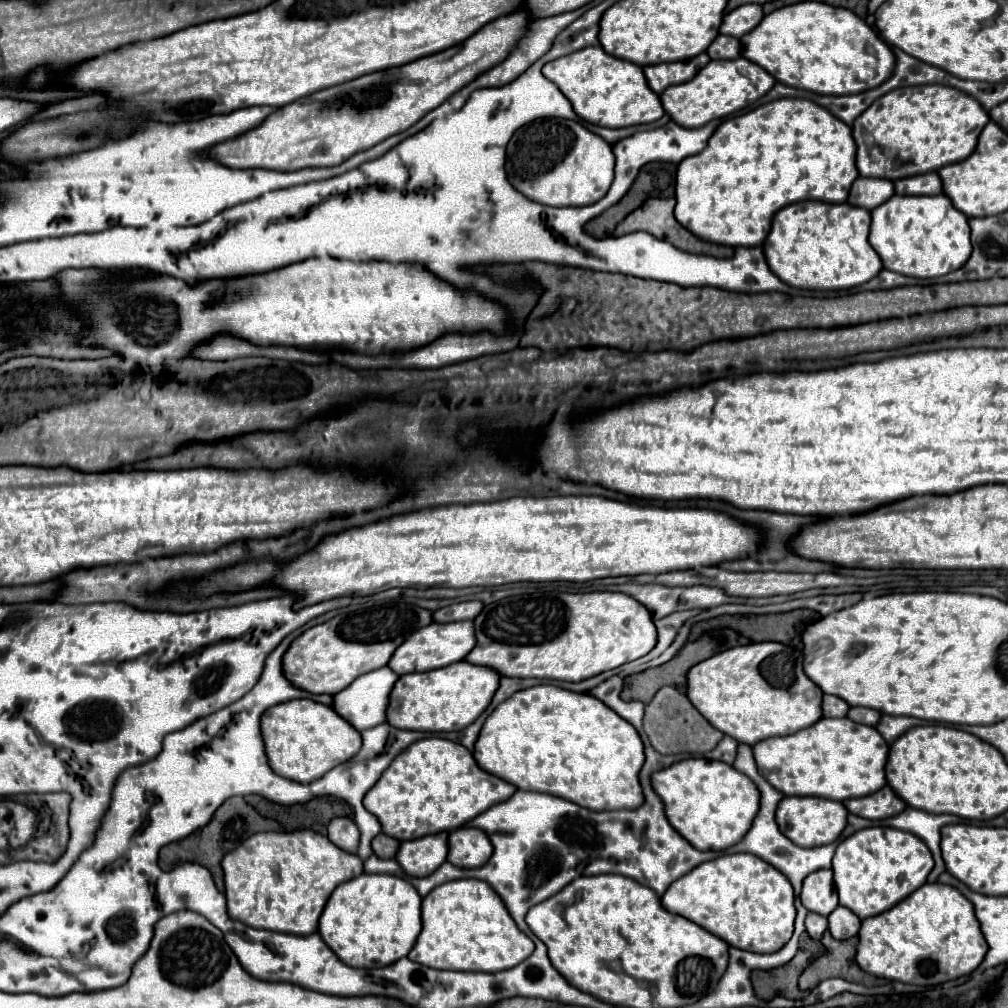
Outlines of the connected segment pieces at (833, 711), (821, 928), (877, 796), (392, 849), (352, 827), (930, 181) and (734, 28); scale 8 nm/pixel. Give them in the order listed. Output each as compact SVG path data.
M826 694L826 696L824 696L824 702L822 702L822 710L824 710L824 716L826 716L826 718L832 718L832 716L842 718L842 716L848 714L850 706L848 706L842 698Z
M808 912L808 916L806 916L806 932L810 934L810 938L820 940L822 934L826 932L826 928L828 928L828 920L824 916Z
M884 786L882 790L864 798L850 798L844 802L844 806L848 808L848 812L868 820L884 820L896 816L906 808L904 800L898 798L890 786Z
M378 834L374 840L372 840L372 850L378 858L394 858L396 852L398 852L398 840L394 840L392 836L386 836L386 834Z
M334 818L328 824L328 838L338 848L342 848L346 852L356 852L360 832L358 832L354 820L350 820L350 818Z
M926 172L894 182L896 194L942 194L942 180L936 172Z
M760 4L738 6L736 10L732 10L724 16L722 26L720 26L720 34L742 38L750 30L754 30L758 26L758 22L762 22L762 18L764 18L764 12L762 12Z

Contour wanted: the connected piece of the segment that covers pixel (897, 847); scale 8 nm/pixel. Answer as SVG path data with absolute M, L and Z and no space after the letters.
M882 826L858 830L850 838L842 840L832 860L840 904L850 908L856 916L860 916L860 920L876 916L910 896L926 882L932 868L934 860L930 850L922 840L918 840L918 836Z

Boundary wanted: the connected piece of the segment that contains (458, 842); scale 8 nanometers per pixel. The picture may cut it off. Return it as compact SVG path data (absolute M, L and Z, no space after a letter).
M472 826L452 830L448 846L450 846L448 862L460 868L478 868L486 864L494 850L486 832Z

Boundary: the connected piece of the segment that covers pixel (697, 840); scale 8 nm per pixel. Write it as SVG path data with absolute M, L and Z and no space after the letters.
M686 758L660 772L654 772L652 786L664 802L672 828L698 850L726 850L728 846L736 844L750 830L750 820L754 820L754 812L758 812L758 788L754 788L754 782L746 780L742 772L720 760Z

